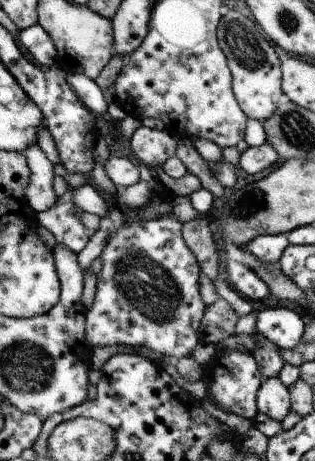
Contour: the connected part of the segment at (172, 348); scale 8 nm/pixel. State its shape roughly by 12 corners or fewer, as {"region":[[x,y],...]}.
{"region":[[107,199],[92,347],[192,357],[208,306],[174,216]]}

